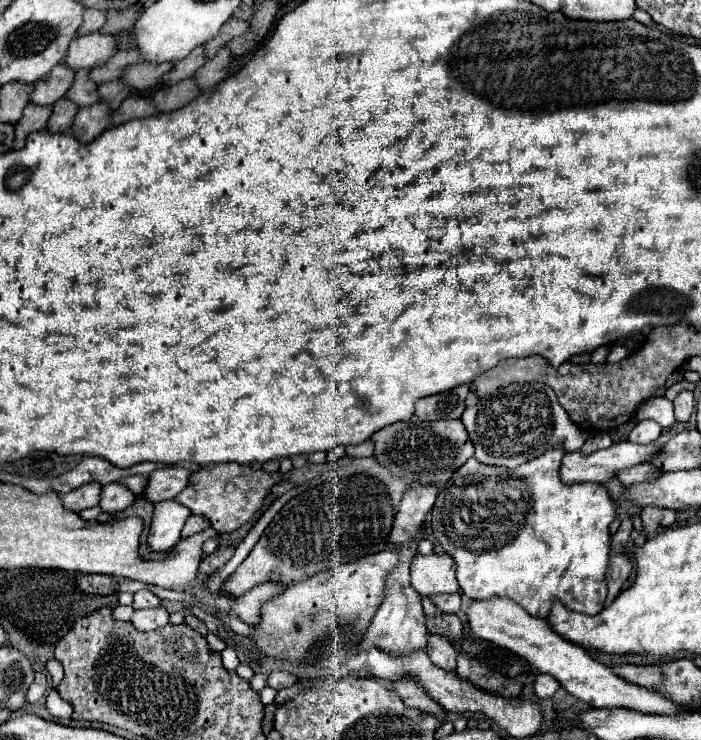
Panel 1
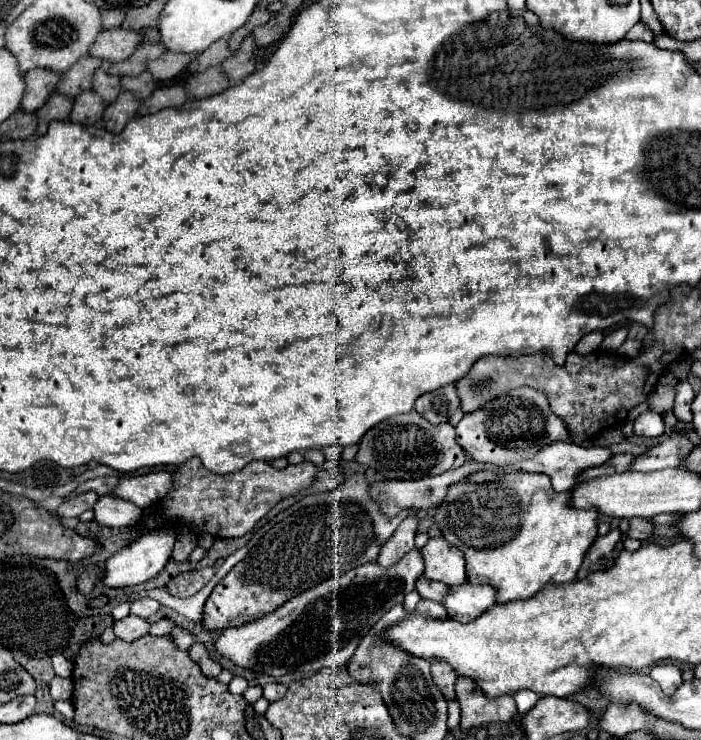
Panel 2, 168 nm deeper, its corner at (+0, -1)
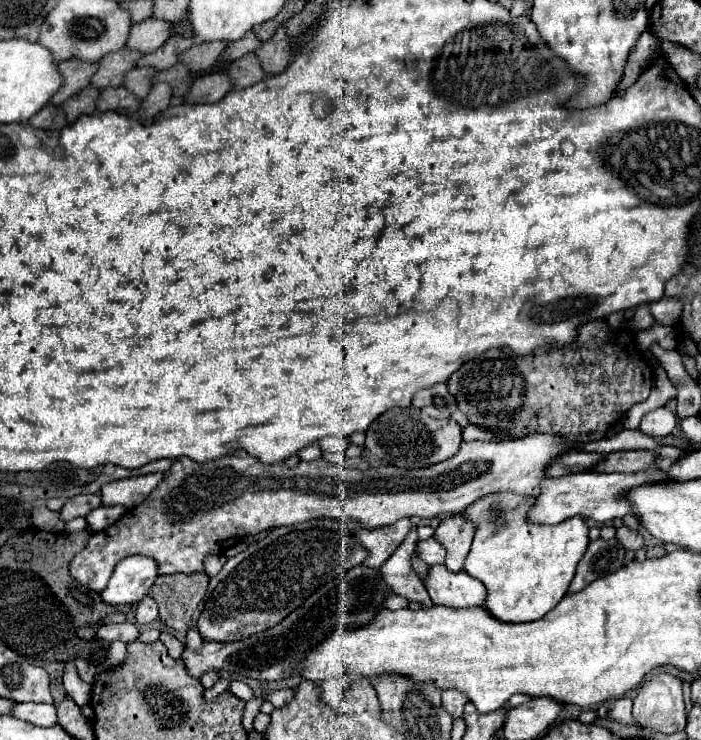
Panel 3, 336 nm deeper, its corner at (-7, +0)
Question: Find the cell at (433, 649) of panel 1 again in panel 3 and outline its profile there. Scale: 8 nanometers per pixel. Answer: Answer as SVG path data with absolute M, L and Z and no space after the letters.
M447 688L443 690L443 708L453 716L453 718L459 718L463 714L463 706L469 702L469 698L453 688Z

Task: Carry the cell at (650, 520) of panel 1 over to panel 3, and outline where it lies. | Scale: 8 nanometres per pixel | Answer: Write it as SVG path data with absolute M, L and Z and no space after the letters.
M627 526L617 528L615 538L617 538L627 550L639 550L639 548L643 548L643 536L641 536L639 532L635 532L635 530L629 530Z

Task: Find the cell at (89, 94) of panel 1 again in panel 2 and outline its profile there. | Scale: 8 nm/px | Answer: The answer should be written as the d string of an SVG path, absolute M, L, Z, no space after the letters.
M98 69L98 73L94 73L94 91L98 95L102 95L102 99L106 103L114 103L118 93L122 91L120 77L118 75L110 75L104 69Z

